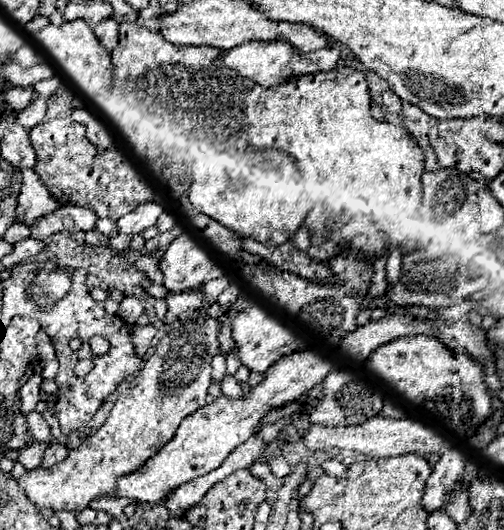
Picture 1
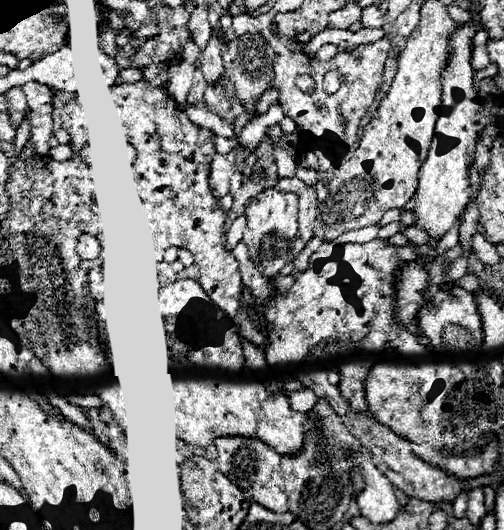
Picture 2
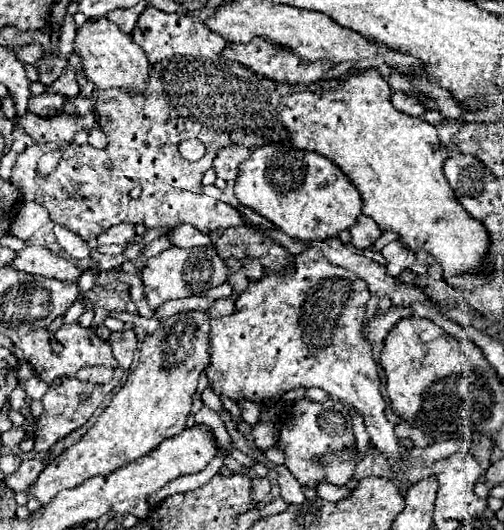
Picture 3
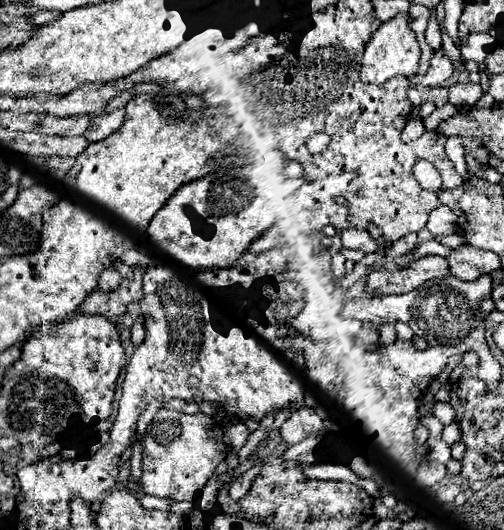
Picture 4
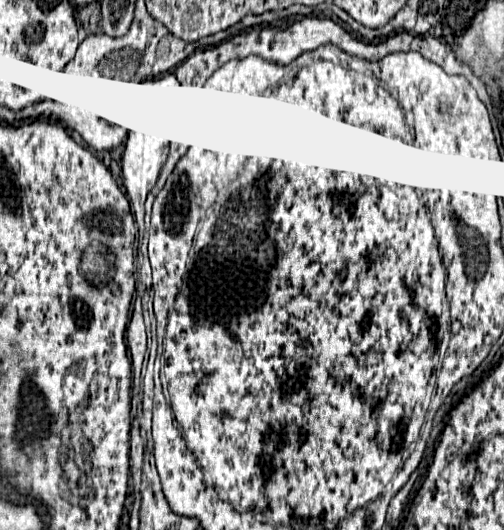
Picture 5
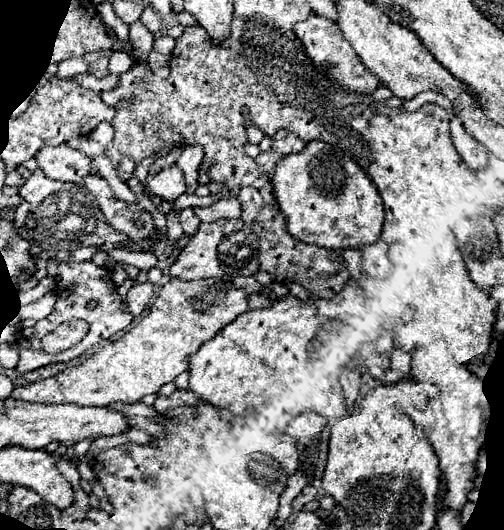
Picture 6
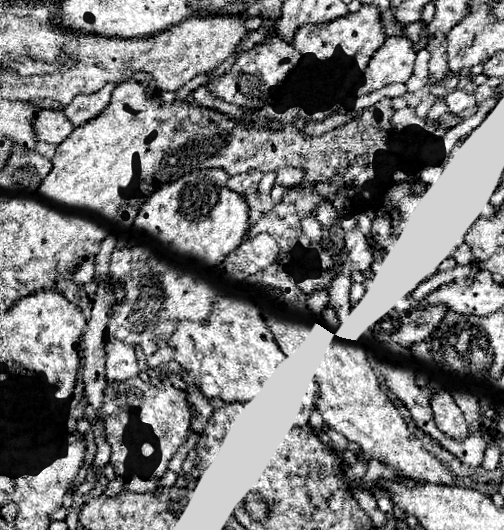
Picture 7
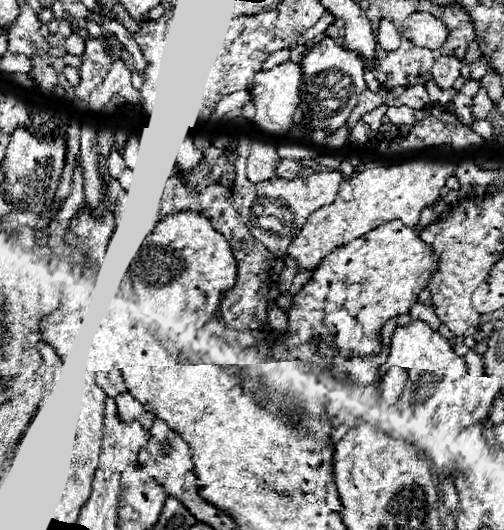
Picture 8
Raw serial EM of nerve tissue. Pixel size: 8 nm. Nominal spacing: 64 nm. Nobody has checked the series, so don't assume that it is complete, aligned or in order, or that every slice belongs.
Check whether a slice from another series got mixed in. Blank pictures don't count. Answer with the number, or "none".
5

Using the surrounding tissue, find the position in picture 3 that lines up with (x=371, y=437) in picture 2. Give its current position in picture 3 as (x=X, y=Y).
(x=446, y=306)

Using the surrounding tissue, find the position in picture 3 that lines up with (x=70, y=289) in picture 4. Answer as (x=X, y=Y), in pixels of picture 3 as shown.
(x=439, y=293)

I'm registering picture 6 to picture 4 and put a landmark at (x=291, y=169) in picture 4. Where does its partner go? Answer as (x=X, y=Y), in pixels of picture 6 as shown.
(x=257, y=138)

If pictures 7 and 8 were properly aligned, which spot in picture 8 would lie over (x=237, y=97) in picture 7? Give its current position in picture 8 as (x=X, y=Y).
(x=42, y=208)

